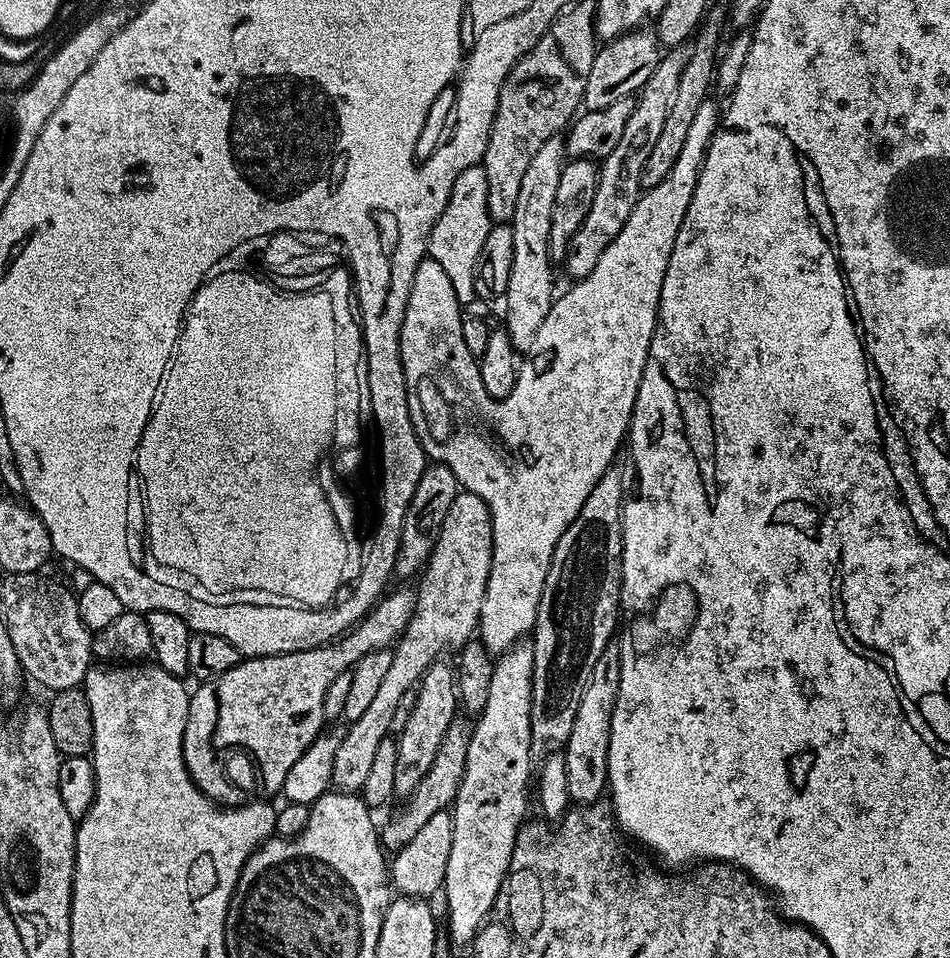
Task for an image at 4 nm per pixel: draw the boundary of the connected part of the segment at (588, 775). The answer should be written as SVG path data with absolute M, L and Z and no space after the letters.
M610 642L606 650L602 650L598 662L594 662L592 677L582 694L582 702L578 702L578 714L574 714L574 726L570 730L570 738L562 749L566 762L566 790L569 801L573 805L595 804L605 795L608 787L610 718L619 693L620 646L619 643Z

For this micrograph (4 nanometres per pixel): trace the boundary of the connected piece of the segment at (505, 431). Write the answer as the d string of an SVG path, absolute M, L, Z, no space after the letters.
M707 98L698 107L673 169L662 182L647 189L637 200L630 218L626 218L626 226L618 230L618 238L602 250L598 266L594 266L586 278L575 281L569 292L561 296L559 293L553 299L550 314L546 314L546 322L538 326L538 334L532 343L532 360L525 364L523 361L522 378L516 379L514 390L510 390L506 398L490 398L482 386L477 357L466 348L462 336L465 319L460 314L462 305L442 266L431 258L425 258L414 274L400 331L400 357L406 374L410 418L425 457L437 464L450 466L461 489L478 494L490 510L492 561L482 602L478 639L493 654L502 653L523 641L536 627L538 602L542 598L542 586L546 586L546 574L550 570L558 538L562 538L562 534L566 534L566 526L578 518L582 502L586 502L598 478L613 467L615 460L612 459L620 443L625 443L632 423L632 407L642 382L642 370L646 366L656 329L656 311L660 305L666 266L670 262L678 230L686 218L700 168L704 165L704 156L708 152L708 143L722 120L721 105L716 105L713 100Z

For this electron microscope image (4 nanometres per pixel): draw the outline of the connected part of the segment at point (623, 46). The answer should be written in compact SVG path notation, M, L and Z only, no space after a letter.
M634 30L605 43L591 64L586 90L583 92L583 107L587 111L608 109L618 100L637 93L649 80L662 55L660 43L653 31Z

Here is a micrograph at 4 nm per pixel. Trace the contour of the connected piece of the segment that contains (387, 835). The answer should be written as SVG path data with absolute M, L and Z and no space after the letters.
M456 715L446 730L446 738L442 738L442 746L438 746L438 754L434 754L434 762L430 762L430 770L426 770L426 778L418 782L411 796L403 801L404 804L388 820L388 825L379 829L380 843L385 849L395 850L406 846L423 824L434 814L451 809L456 803L458 786L462 786L462 774L466 774L466 750L470 750L470 738L473 725L463 720L463 715Z

